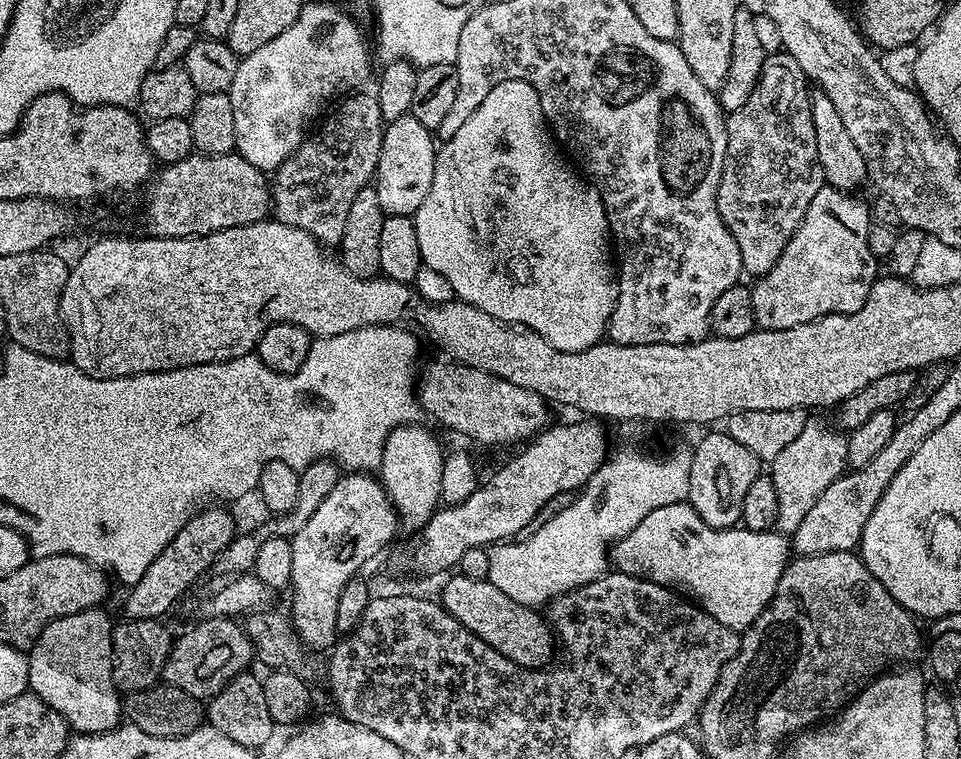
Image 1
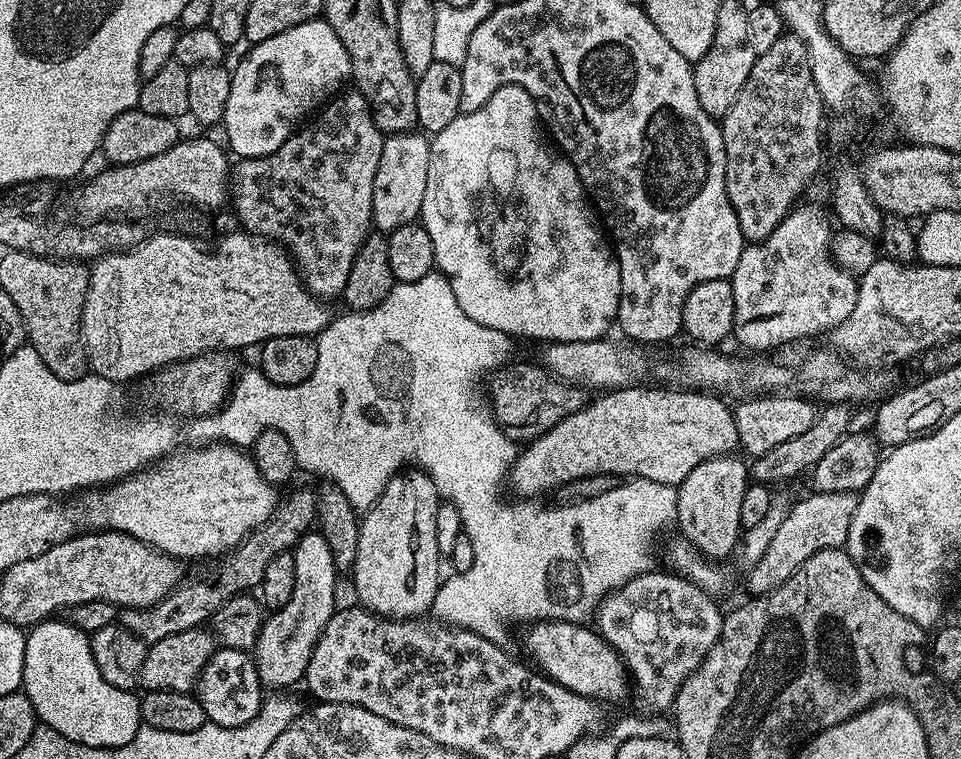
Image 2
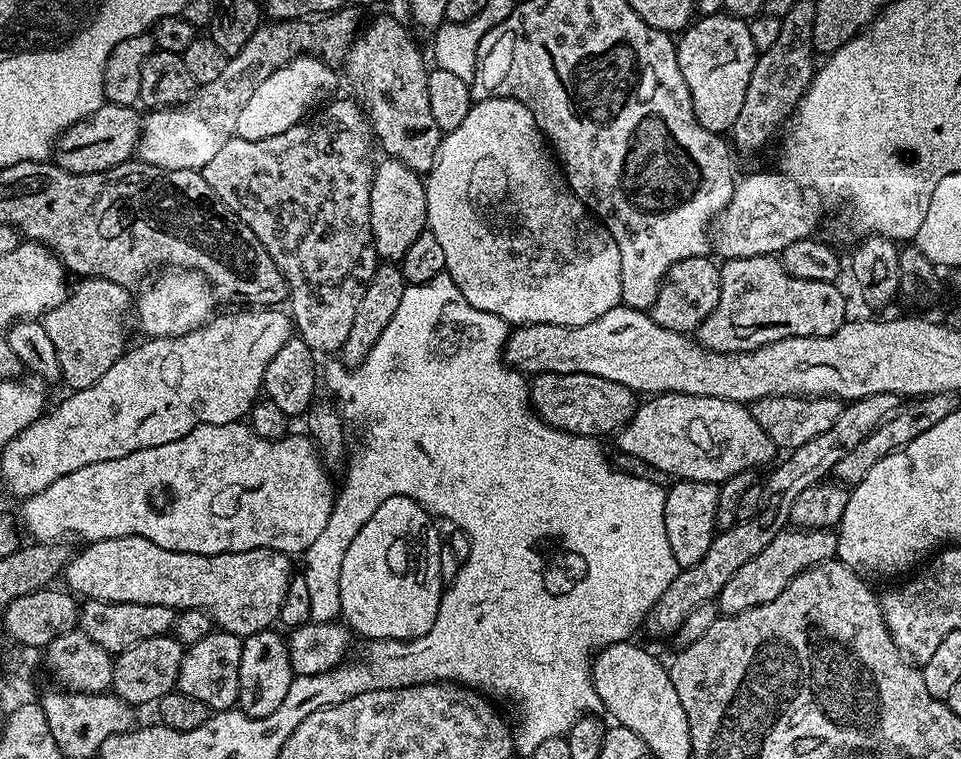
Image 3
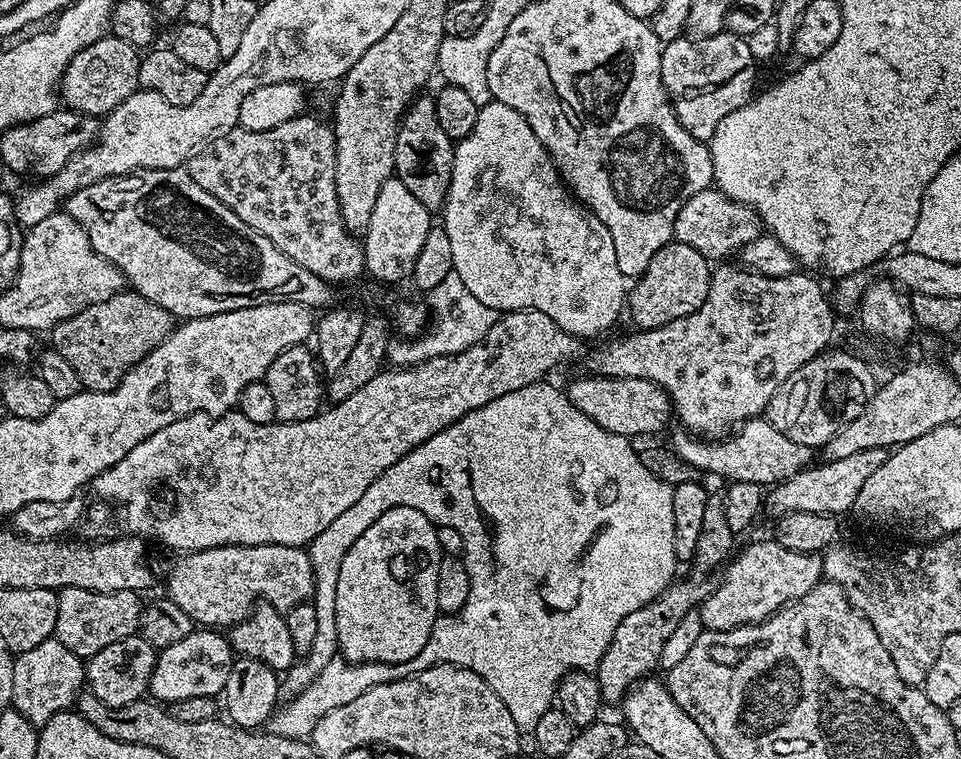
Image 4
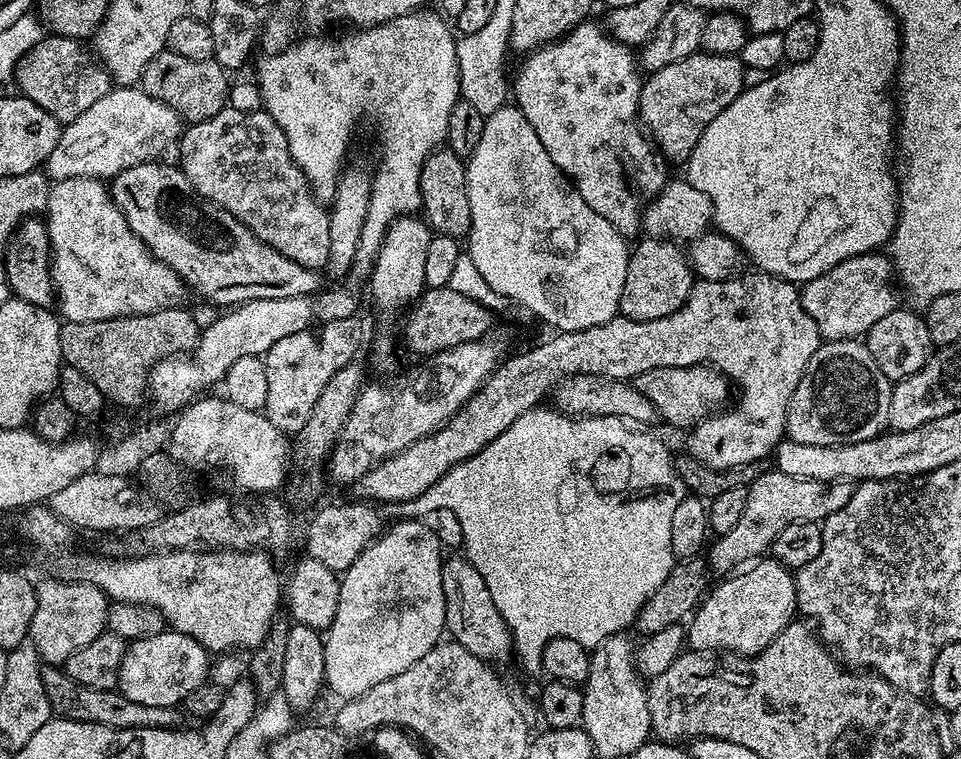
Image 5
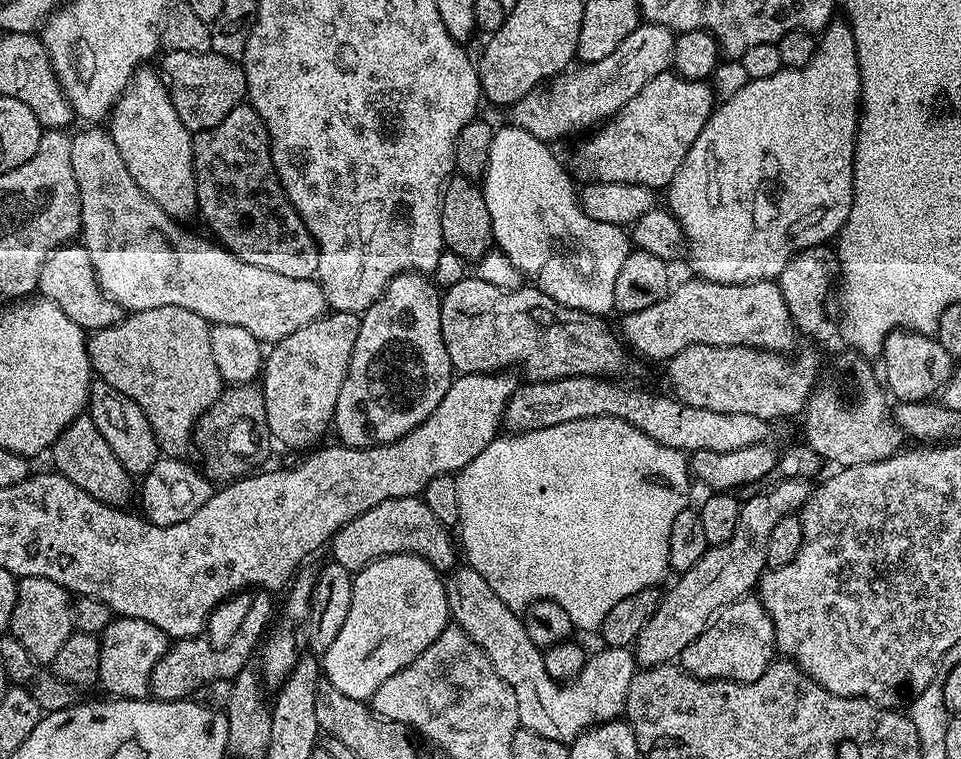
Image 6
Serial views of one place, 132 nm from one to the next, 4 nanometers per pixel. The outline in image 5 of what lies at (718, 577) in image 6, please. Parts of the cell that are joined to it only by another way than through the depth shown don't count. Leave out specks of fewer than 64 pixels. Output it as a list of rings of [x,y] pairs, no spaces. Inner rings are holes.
[[[769,470],[762,473],[753,484],[749,483],[747,489],[746,507],[742,510],[742,518],[738,518],[738,526],[734,526],[730,534],[716,536],[707,549],[706,560],[713,573],[732,574],[745,562],[763,557],[771,549],[774,538],[794,522],[822,522],[834,514],[834,510],[842,510],[842,506],[846,506],[850,500],[853,485],[846,480],[790,478],[790,474]]]

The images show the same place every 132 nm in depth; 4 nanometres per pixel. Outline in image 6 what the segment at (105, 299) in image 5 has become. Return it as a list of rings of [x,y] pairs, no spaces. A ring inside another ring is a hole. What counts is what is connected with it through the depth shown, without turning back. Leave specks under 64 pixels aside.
[[[84,126],[77,136],[71,137],[71,141],[70,162],[74,166],[80,195],[80,236],[90,254],[100,289],[115,304],[129,313],[154,310],[154,306],[182,306],[186,310],[194,310],[194,314],[202,314],[209,325],[242,326],[242,330],[250,330],[254,338],[268,346],[294,334],[294,330],[302,330],[302,326],[310,326],[310,322],[325,315],[328,300],[315,279],[285,278],[282,274],[274,274],[274,270],[250,266],[219,243],[203,240],[192,232],[183,232],[180,229],[183,227],[168,216],[158,202],[151,200],[134,178],[130,178],[130,170],[126,170],[126,162],[122,162],[118,146],[114,146],[111,135],[105,129],[103,132],[100,126]]]

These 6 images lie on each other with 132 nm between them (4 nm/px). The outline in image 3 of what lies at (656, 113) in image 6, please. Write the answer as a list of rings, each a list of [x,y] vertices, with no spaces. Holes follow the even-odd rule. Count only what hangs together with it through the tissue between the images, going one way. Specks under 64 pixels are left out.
[[[723,10],[713,16],[700,16],[679,33],[675,46],[678,70],[682,70],[682,78],[686,78],[698,122],[711,132],[731,133],[742,111],[746,86],[750,86],[750,74],[754,74],[758,55],[750,38],[748,21],[729,16]]]

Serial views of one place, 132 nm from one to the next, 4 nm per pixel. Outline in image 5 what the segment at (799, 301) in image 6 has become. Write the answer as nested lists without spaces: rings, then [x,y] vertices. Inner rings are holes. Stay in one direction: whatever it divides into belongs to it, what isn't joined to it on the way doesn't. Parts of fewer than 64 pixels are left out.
[[[880,250],[862,252],[859,256],[838,262],[838,266],[818,274],[818,278],[807,280],[800,288],[800,301],[806,314],[814,318],[814,326],[818,326],[825,341],[854,340],[867,334],[874,322],[901,307],[901,293],[898,288],[896,293],[895,287],[891,259]]]

